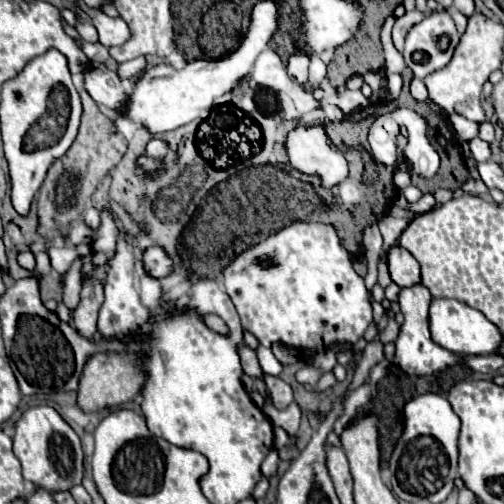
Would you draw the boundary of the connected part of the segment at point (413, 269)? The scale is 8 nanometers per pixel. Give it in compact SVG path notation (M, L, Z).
M396 246L394 250L390 248L388 266L390 266L390 278L400 288L408 288L408 286L414 286L414 284L422 282L418 260L402 246Z

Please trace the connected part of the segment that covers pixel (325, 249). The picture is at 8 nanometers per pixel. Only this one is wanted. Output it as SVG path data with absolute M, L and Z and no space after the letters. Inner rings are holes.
M294 222L280 232L270 234L264 242L258 242L238 254L222 270L222 284L240 314L244 330L254 334L266 348L280 342L298 350L304 358L312 358L314 354L330 350L336 344L354 344L364 336L368 324L372 322L372 306L368 302L364 278L354 270L354 258L344 248L338 230L332 224Z

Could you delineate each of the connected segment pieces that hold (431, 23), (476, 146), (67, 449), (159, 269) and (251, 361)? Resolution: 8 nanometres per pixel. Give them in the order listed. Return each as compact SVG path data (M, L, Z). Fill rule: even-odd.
M446 10L430 14L410 28L404 46L404 60L416 78L424 78L444 68L460 42L460 34Z
M474 138L474 140L470 142L470 152L474 154L474 158L476 158L478 162L486 162L486 160L490 160L490 156L492 156L492 150L490 150L488 142L484 142L484 140L480 140L480 138Z
M50 406L28 408L16 424L14 434L14 454L22 464L24 480L48 490L48 492L68 492L70 488L82 484L82 448L76 432L60 418L60 414Z
M162 246L144 248L144 260L146 260L146 270L152 276L158 276L158 278L168 276L172 272L172 268L174 268L172 258L168 256L168 252Z
M242 346L242 348L240 348L240 360L242 360L244 372L246 372L250 378L262 378L262 376L264 376L264 372L262 372L262 368L260 368L260 364L258 364L256 352L254 352L252 348Z

